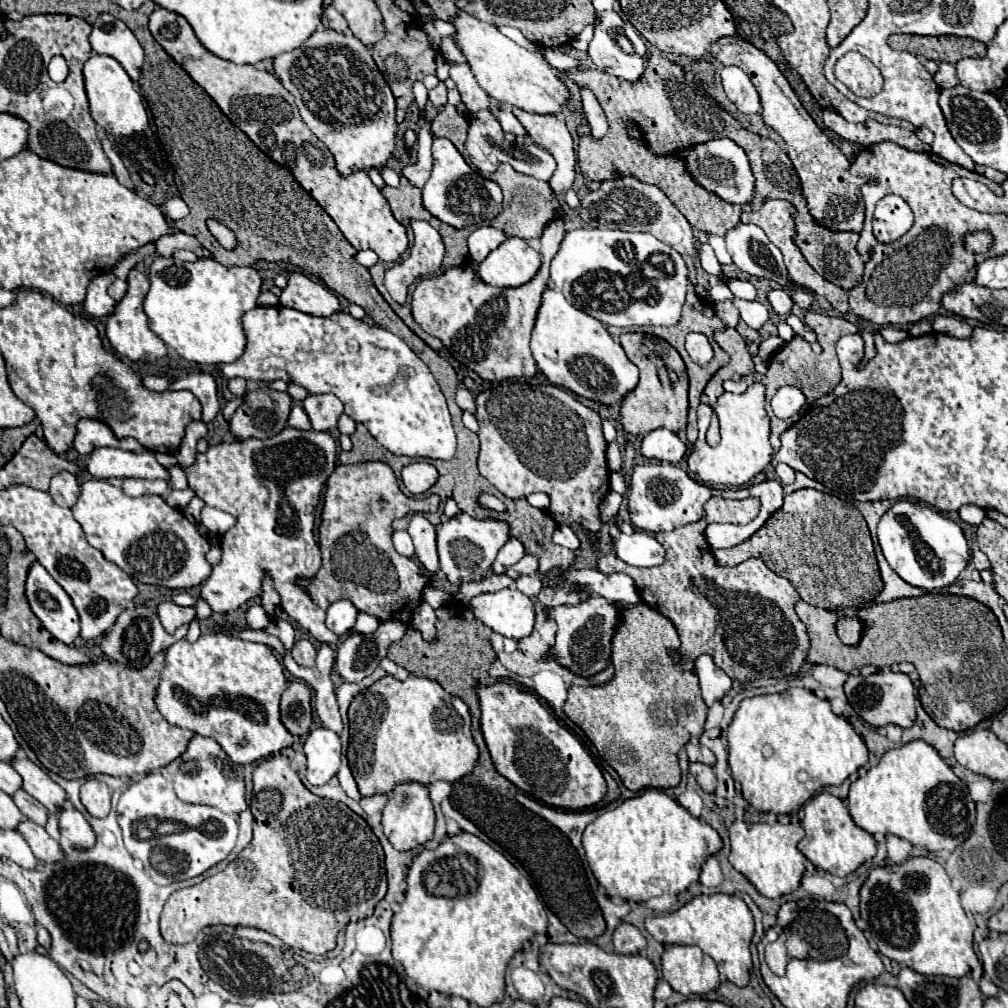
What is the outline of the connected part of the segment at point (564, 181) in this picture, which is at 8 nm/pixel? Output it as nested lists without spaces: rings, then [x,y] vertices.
[[[513,109],[513,115],[521,121],[521,125],[525,127],[527,135],[533,141],[555,157],[557,171],[553,173],[549,183],[553,193],[563,197],[567,189],[571,189],[573,185],[575,165],[577,165],[575,145],[567,125],[555,115],[533,115],[533,113],[525,113],[523,109]]]

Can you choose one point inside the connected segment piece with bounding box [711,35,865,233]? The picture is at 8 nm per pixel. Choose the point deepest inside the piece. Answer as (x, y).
(833, 194)

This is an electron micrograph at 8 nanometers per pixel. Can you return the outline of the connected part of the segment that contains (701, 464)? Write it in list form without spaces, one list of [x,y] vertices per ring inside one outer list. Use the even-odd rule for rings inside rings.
[[[753,385],[745,393],[723,393],[715,407],[711,409],[721,423],[721,443],[717,447],[707,445],[705,433],[709,427],[709,407],[701,403],[697,407],[699,417],[699,439],[695,441],[695,451],[687,457],[689,471],[693,471],[701,481],[709,485],[721,485],[721,487],[741,487],[749,483],[757,473],[765,471],[769,467],[769,461],[773,459],[775,449],[769,443],[769,417],[763,407],[765,401],[765,389],[763,385]]]

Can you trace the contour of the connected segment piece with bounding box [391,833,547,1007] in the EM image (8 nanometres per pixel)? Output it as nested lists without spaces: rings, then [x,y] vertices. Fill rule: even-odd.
[[[471,833],[453,835],[437,849],[425,849],[414,858],[407,873],[405,901],[391,921],[393,957],[401,961],[417,985],[443,995],[459,995],[481,1007],[503,999],[507,961],[521,949],[525,939],[545,931],[545,909],[531,883],[499,851]],[[459,854],[479,861],[481,879],[477,891],[453,898],[435,897],[425,887],[425,871],[441,857]]]

